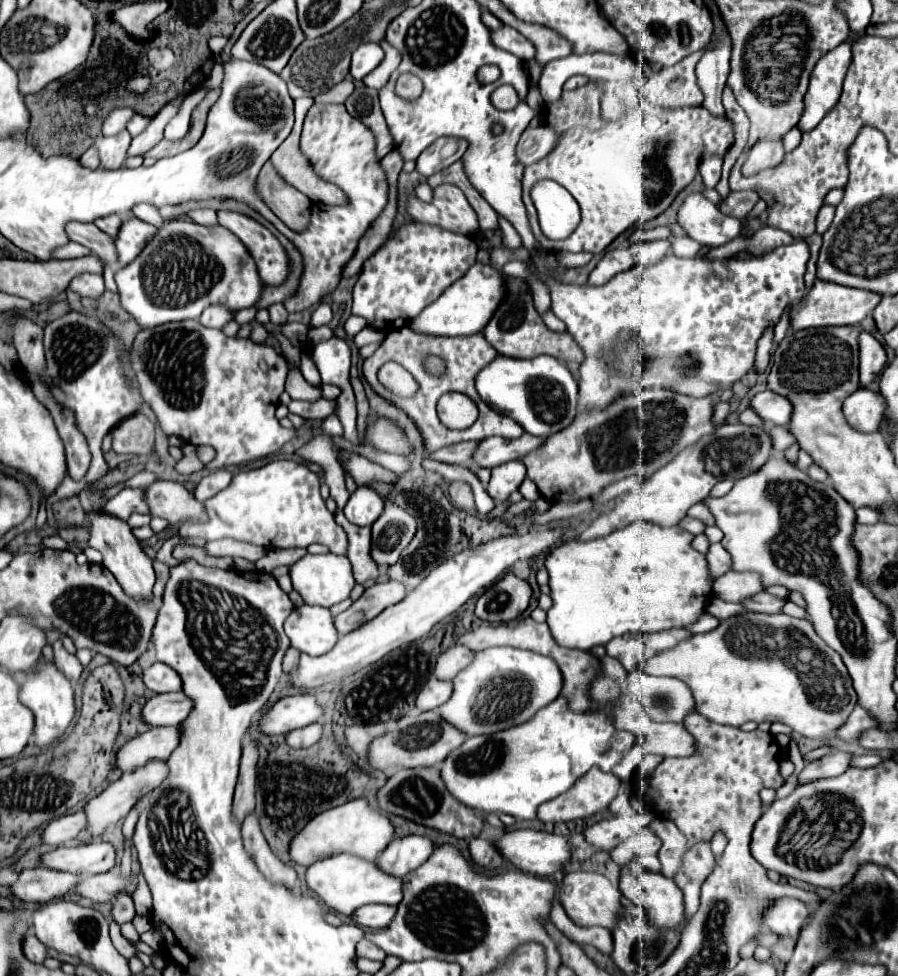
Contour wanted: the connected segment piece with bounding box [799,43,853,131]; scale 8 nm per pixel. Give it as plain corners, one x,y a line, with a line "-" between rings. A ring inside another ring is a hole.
841,43
819,59
811,73
809,91
805,95
805,111
799,121
801,131
811,131
837,103
843,79
853,61
853,45

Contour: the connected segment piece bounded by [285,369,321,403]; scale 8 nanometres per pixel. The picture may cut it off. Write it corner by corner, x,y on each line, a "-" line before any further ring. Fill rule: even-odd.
289,369
285,391
291,395
291,399
301,399
301,401
311,401
311,403
321,399
321,387
309,385
303,379
303,375
299,371
295,371
295,369

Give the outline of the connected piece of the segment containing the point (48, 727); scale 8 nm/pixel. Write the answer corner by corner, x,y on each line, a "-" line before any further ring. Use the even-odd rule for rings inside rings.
45,667
45,671
37,671
37,675
33,675
33,679
23,679
21,683
21,695
19,695
21,703
25,703
33,715
35,715
35,731
33,731
33,743
39,749
47,749
49,745
53,745
55,741
59,741
73,717
75,717
75,701
73,701
73,687
71,683
53,667

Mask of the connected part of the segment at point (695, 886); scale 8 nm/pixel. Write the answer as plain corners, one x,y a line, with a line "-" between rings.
697,843
685,853
683,865
675,875
675,883
681,887
685,897
699,897
699,889
707,875
713,871
713,867
715,857
711,853
711,843

